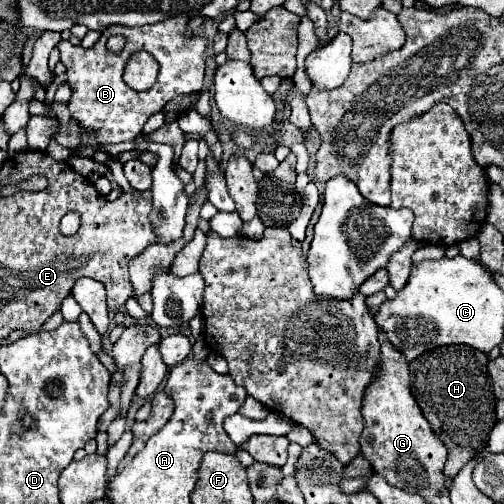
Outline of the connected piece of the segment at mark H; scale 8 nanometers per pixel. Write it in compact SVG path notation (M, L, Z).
M466 345L440 346L410 362L412 394L434 434L448 448L448 462L444 466L448 478L456 478L462 466L488 446L488 436L496 426L496 398L486 364L488 356L484 352Z

